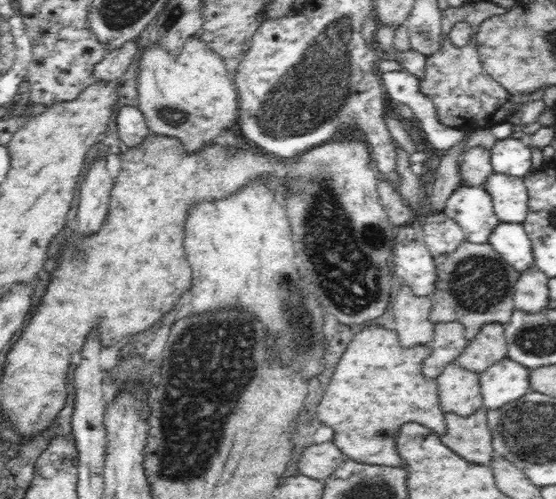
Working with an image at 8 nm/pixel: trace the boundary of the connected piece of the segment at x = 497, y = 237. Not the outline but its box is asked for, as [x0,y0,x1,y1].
[488,223,534,273]

